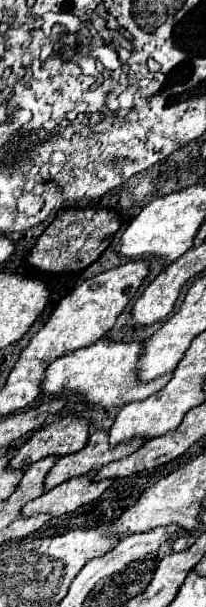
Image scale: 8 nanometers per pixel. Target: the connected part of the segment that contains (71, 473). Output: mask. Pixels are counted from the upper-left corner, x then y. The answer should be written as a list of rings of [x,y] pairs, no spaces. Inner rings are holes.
[[[96,430],[92,432],[88,444],[74,454],[60,456],[54,464],[54,468],[46,476],[46,490],[74,478],[74,476],[84,476],[94,470],[100,470],[102,466],[120,460],[128,456],[130,452],[138,450],[148,438],[132,438],[130,442],[122,442],[114,448],[108,444],[108,432],[106,430]]]

